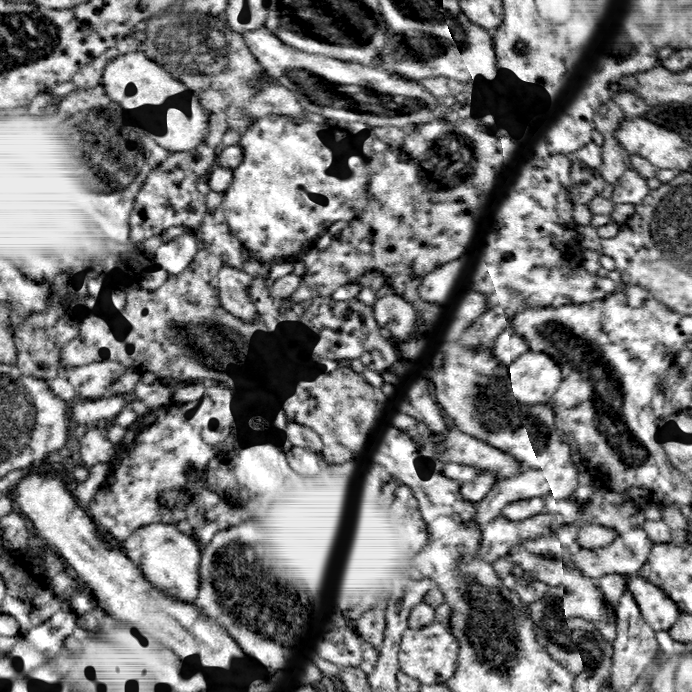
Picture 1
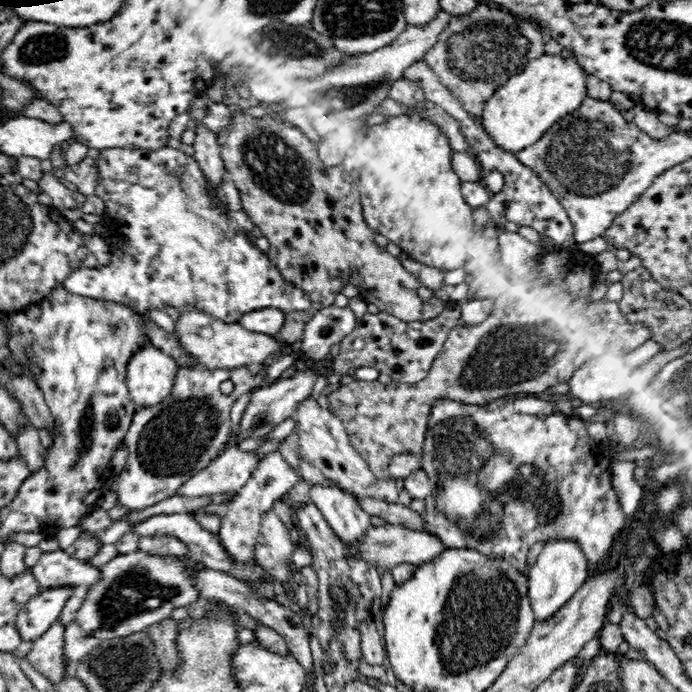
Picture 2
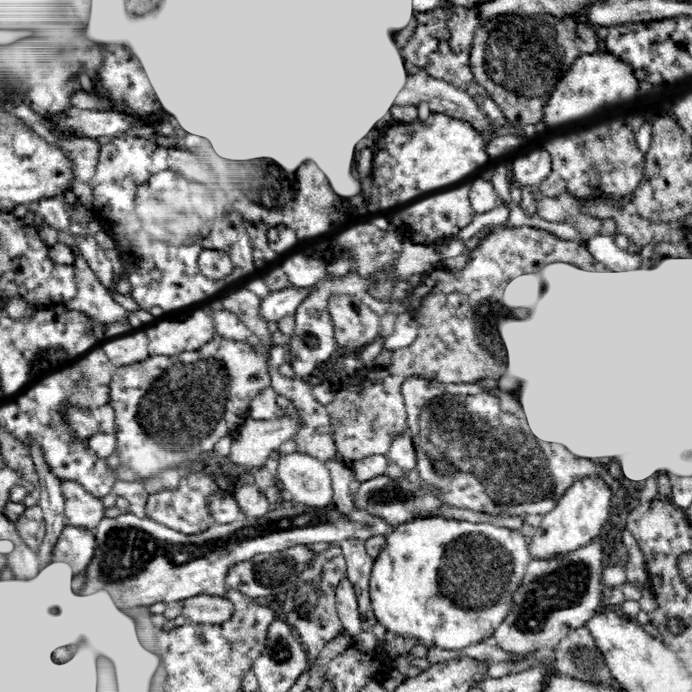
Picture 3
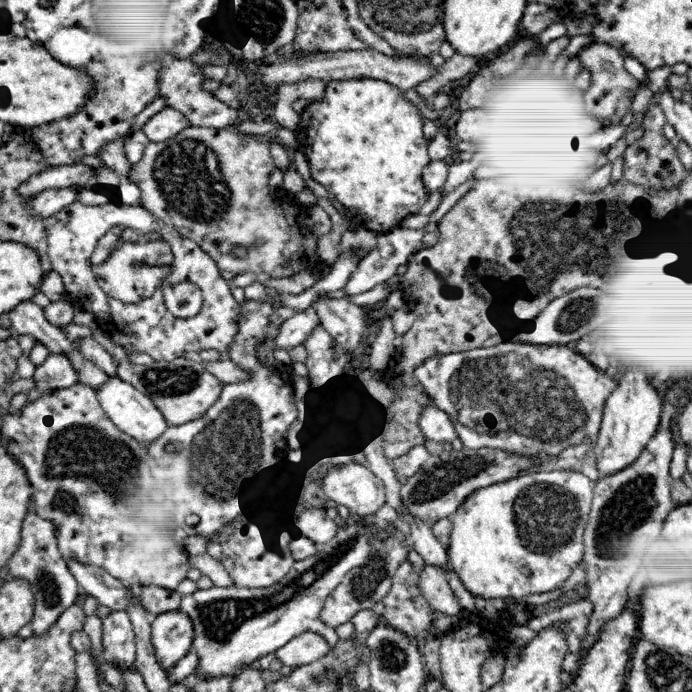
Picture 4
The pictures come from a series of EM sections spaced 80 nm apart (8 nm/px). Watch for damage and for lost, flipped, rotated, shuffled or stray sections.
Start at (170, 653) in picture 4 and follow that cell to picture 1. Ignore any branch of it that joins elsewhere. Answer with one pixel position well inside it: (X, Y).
(657, 610)

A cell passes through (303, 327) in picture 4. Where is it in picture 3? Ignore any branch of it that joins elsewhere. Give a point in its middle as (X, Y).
(277, 305)

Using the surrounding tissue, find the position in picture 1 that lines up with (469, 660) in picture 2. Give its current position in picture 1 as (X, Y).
(272, 625)

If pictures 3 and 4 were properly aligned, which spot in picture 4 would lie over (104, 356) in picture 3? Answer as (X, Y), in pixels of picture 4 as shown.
(130, 444)

